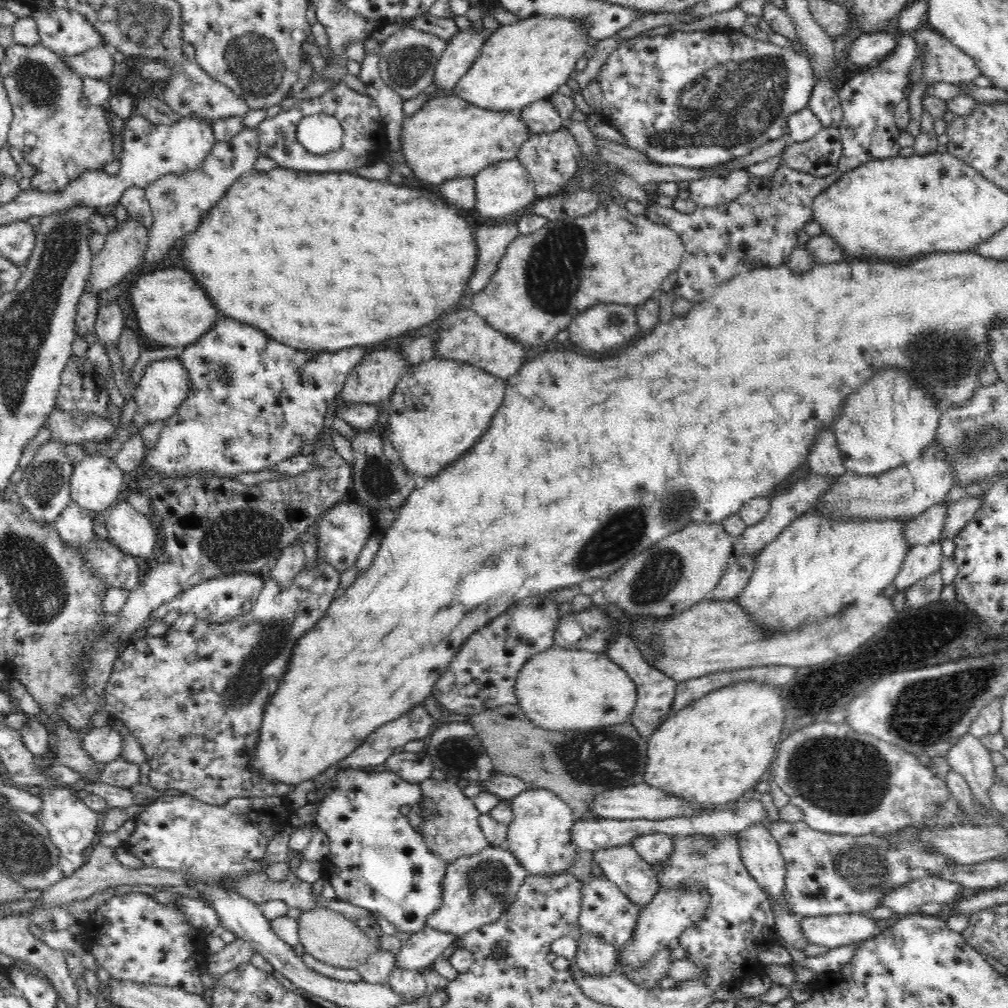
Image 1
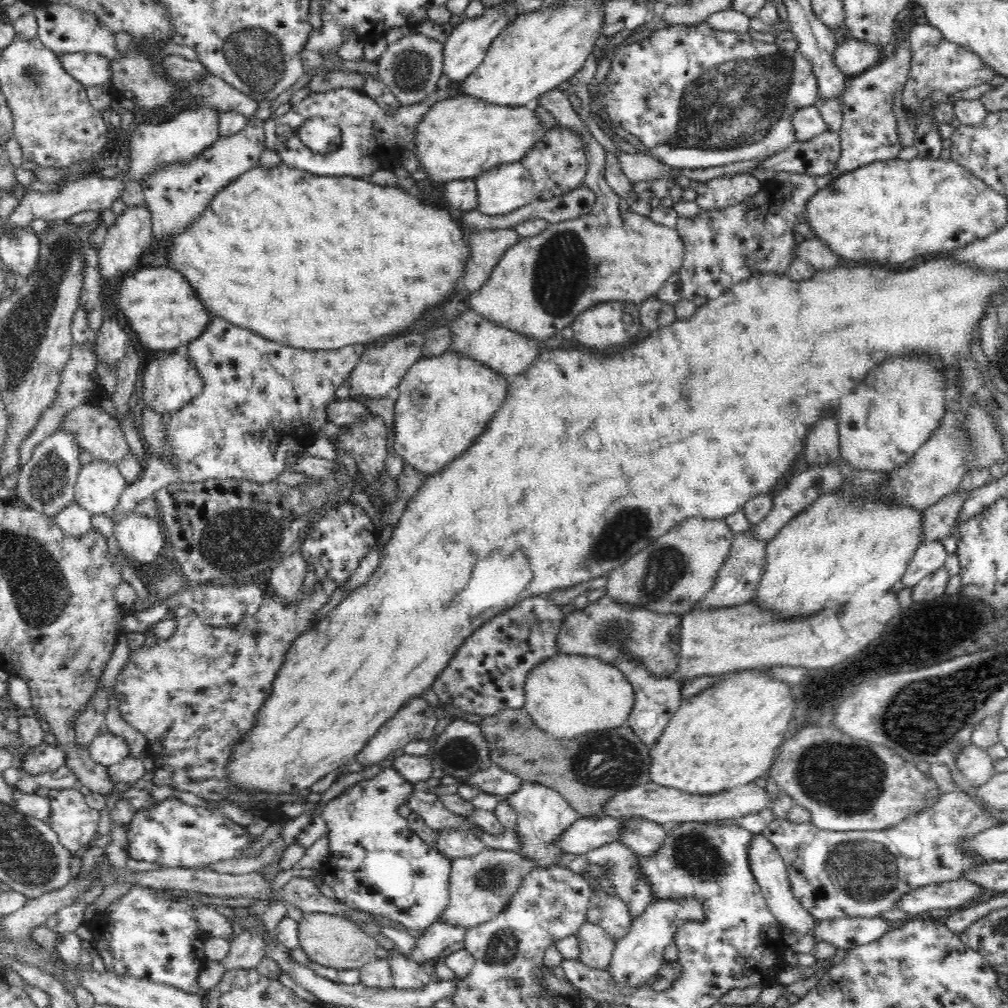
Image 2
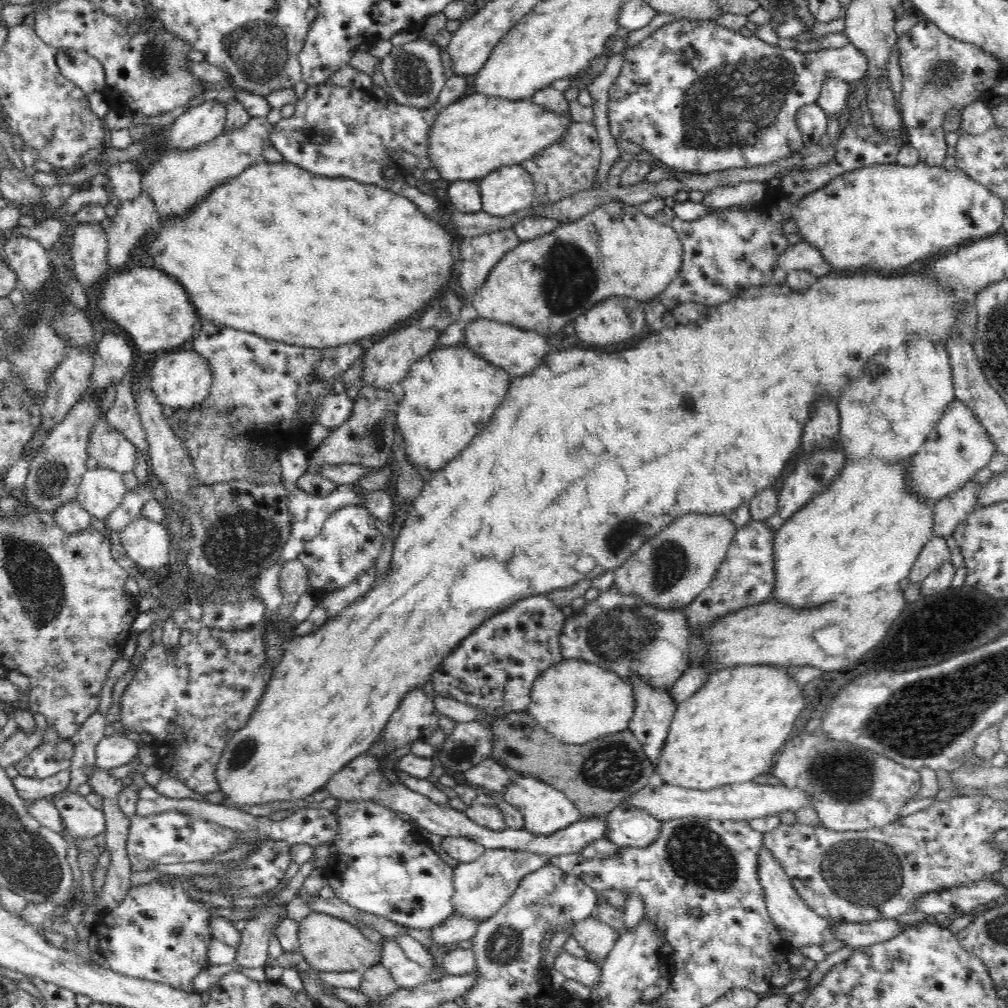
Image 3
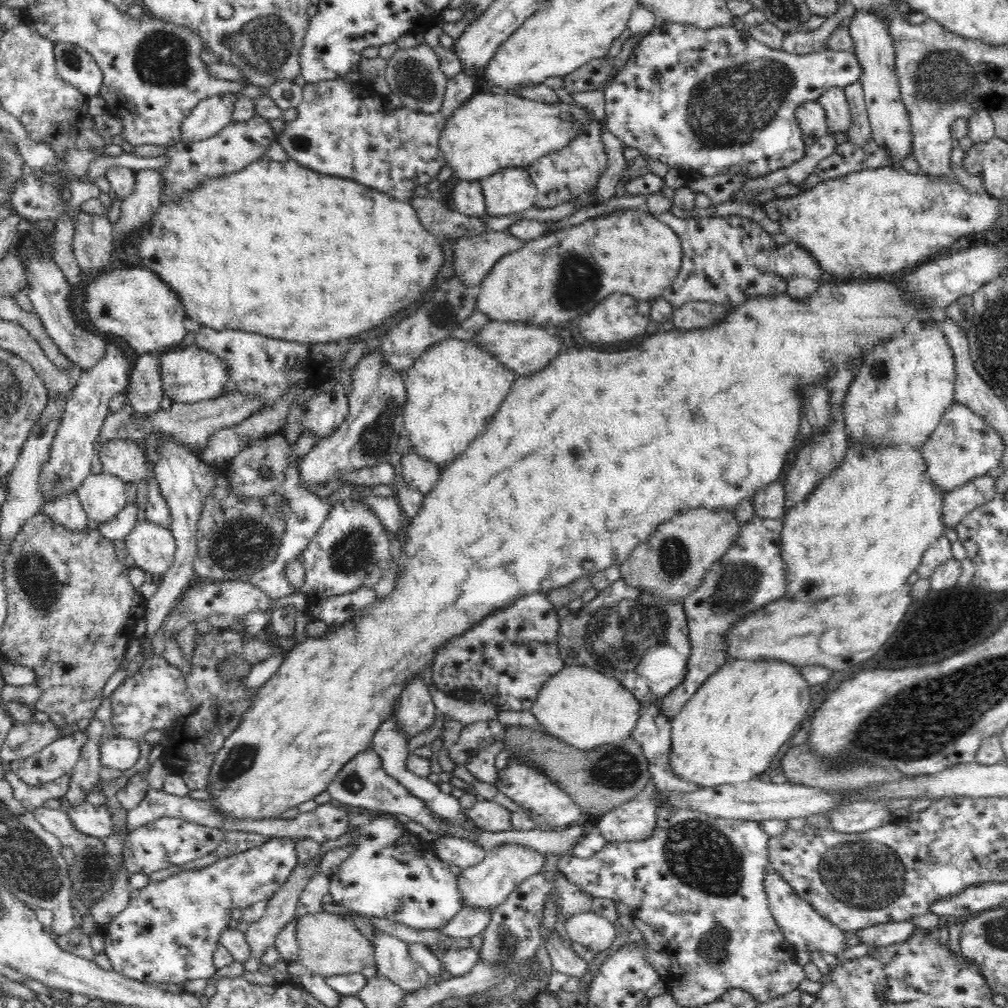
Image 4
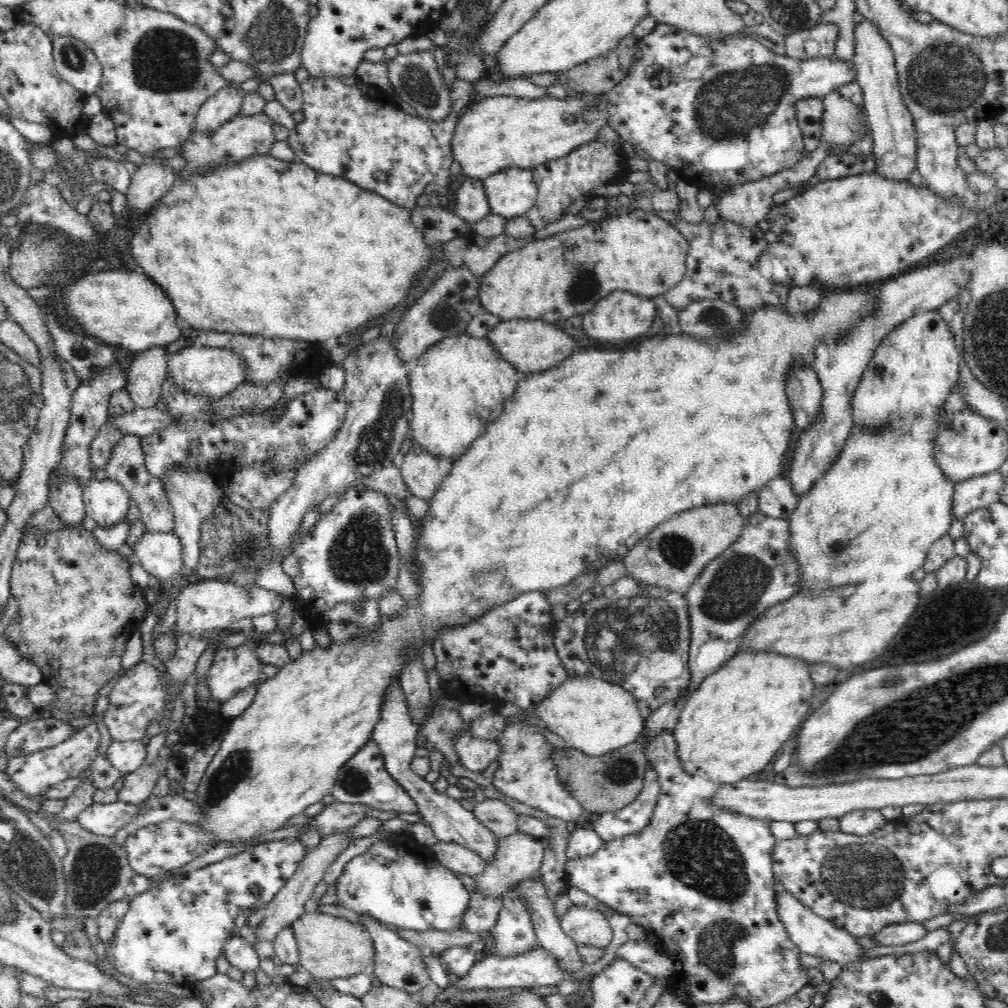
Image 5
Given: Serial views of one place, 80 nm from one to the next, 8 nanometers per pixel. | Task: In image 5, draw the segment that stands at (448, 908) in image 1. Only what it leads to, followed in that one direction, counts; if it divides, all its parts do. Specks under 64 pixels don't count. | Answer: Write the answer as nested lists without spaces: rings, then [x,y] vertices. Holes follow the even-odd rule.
[[[519,831],[508,837],[500,839],[500,848],[496,854],[496,860],[487,866],[486,872],[482,876],[476,877],[476,887],[480,895],[502,895],[510,894],[515,882],[526,880],[528,877],[536,875],[543,863],[546,846],[540,844],[540,840],[530,834]]]

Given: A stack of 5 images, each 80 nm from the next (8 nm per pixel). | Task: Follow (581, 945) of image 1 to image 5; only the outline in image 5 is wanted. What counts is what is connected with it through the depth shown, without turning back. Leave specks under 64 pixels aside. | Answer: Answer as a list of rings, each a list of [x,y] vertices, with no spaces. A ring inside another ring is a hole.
[[[572,904],[559,918],[563,931],[578,945],[605,948],[612,940],[612,930],[603,913]]]

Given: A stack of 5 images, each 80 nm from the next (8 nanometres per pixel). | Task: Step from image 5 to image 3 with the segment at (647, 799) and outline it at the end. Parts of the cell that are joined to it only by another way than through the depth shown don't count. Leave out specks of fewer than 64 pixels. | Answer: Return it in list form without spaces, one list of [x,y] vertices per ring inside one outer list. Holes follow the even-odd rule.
[[[631,804],[618,805],[604,818],[606,838],[614,845],[645,848],[661,834],[661,822],[654,815]]]

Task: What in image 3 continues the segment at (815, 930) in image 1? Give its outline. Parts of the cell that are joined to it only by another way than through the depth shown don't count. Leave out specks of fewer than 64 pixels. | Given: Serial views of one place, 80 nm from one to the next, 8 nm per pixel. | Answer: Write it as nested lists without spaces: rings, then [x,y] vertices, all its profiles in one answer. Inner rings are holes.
[[[880,919],[872,922],[835,926],[835,937],[838,940],[844,940],[846,945],[857,949],[896,938],[896,935],[899,935],[906,928],[907,925],[898,920]]]

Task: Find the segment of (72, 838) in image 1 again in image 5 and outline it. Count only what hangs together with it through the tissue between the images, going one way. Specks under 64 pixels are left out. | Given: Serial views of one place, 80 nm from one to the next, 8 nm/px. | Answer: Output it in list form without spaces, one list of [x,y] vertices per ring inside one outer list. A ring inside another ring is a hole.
[[[120,800],[110,804],[94,802],[78,815],[77,822],[86,831],[114,838],[137,818],[144,805],[145,802],[130,804]]]

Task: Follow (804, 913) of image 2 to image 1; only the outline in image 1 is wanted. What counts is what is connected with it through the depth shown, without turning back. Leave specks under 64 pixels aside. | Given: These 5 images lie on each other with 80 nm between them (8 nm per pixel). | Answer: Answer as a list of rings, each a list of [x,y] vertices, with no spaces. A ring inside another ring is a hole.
[[[763,824],[748,827],[748,830],[740,832],[740,853],[746,869],[755,878],[757,884],[769,900],[776,902],[772,907],[778,907],[803,921],[804,916],[796,914],[788,905],[785,882],[786,862],[778,842]]]

